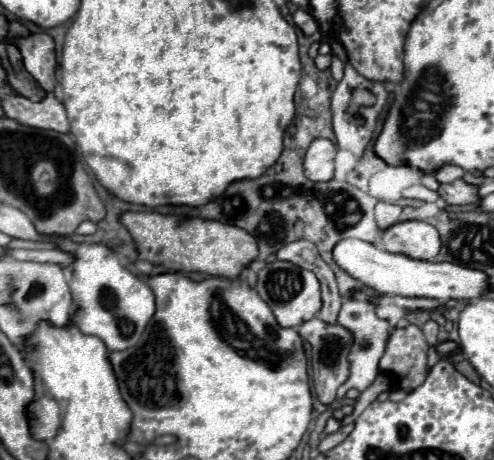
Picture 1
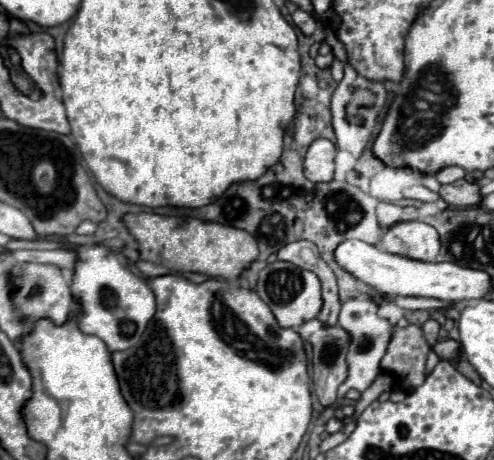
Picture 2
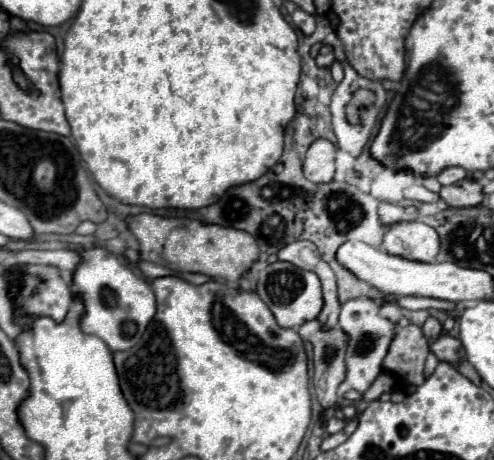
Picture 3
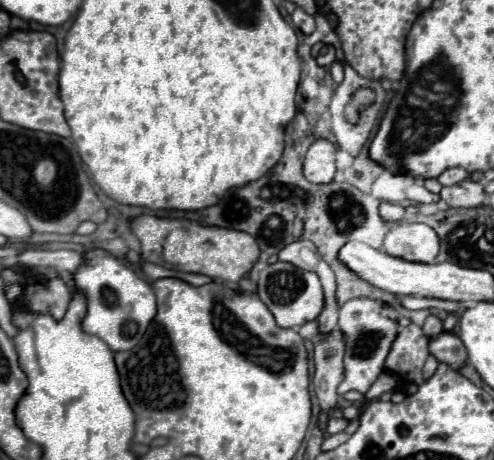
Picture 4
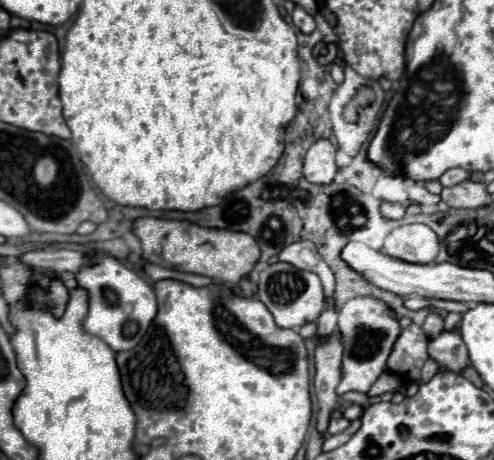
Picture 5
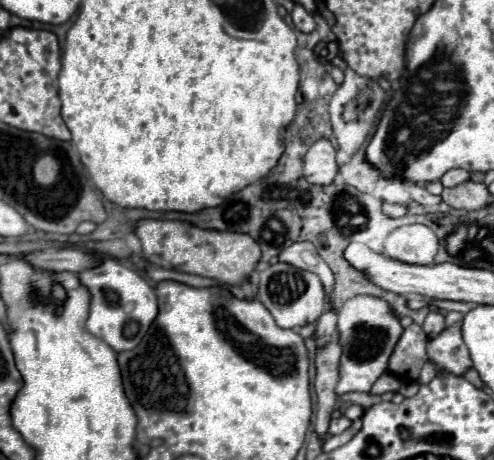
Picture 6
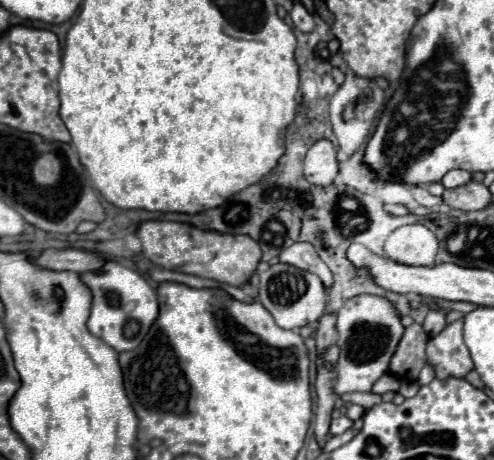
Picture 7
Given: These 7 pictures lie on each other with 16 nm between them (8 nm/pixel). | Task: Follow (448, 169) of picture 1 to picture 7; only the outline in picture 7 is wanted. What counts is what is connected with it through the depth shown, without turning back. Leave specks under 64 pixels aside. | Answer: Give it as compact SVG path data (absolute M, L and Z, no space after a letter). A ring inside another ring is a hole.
M450 170L444 178L442 178L442 184L444 188L458 188L458 186L464 186L472 182L472 174L466 172L466 170Z

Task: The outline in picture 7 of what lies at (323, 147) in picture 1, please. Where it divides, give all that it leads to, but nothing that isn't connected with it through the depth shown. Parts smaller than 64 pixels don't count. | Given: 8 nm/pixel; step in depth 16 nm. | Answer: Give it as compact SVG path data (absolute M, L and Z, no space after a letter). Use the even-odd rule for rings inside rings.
M318 140L304 158L304 176L314 186L328 186L338 174L336 148L330 140Z

